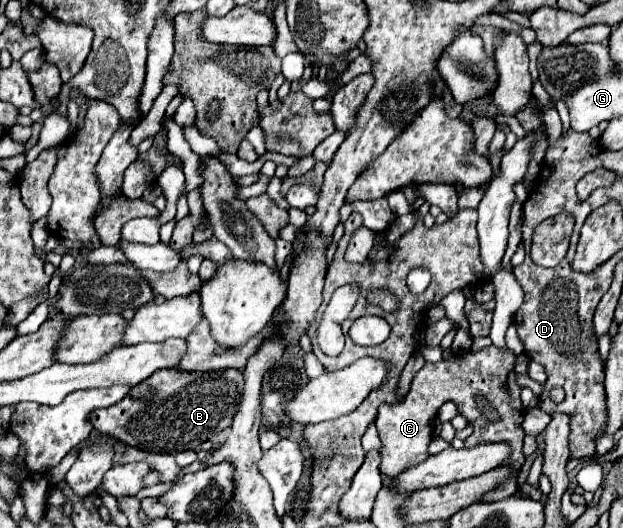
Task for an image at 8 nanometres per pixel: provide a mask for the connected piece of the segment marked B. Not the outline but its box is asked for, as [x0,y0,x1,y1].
[89,368,243,454]

